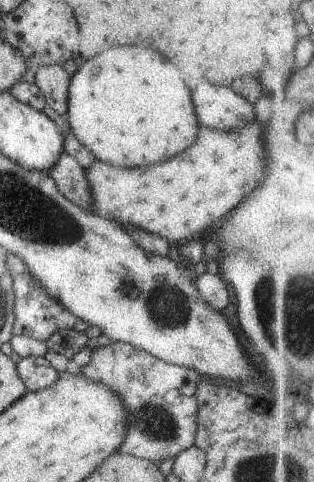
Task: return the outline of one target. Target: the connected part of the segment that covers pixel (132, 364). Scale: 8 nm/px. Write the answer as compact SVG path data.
M112 341L107 346L94 350L91 362L78 368L78 372L93 381L104 383L115 390L127 410L127 435L118 452L151 460L159 464L166 458L175 457L183 450L195 444L198 420L198 401L195 394L200 382L200 373L183 366L164 362L153 357L145 350L140 350L130 343Z

